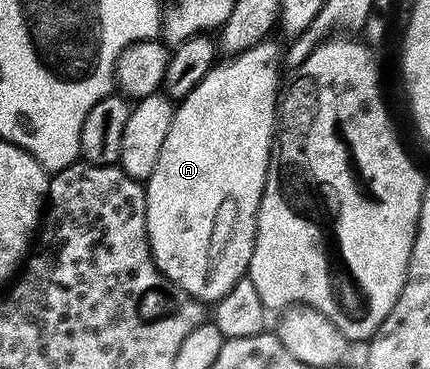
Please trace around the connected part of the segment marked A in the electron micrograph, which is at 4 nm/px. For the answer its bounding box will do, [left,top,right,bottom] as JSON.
[144,40,282,304]

